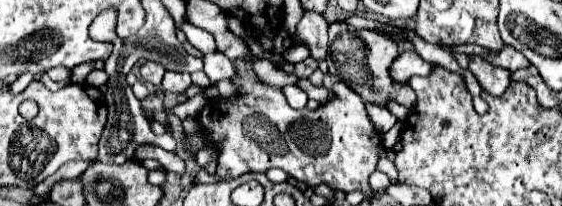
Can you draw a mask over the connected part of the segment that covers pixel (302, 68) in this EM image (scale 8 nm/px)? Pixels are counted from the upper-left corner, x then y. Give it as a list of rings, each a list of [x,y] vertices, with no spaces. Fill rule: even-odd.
[[[307,58],[307,60],[303,60],[303,62],[299,62],[299,64],[289,64],[285,70],[287,72],[293,72],[293,74],[297,74],[299,78],[309,78],[311,74],[313,74],[313,70],[317,70],[317,66],[319,66],[319,62],[315,60],[315,58]]]

